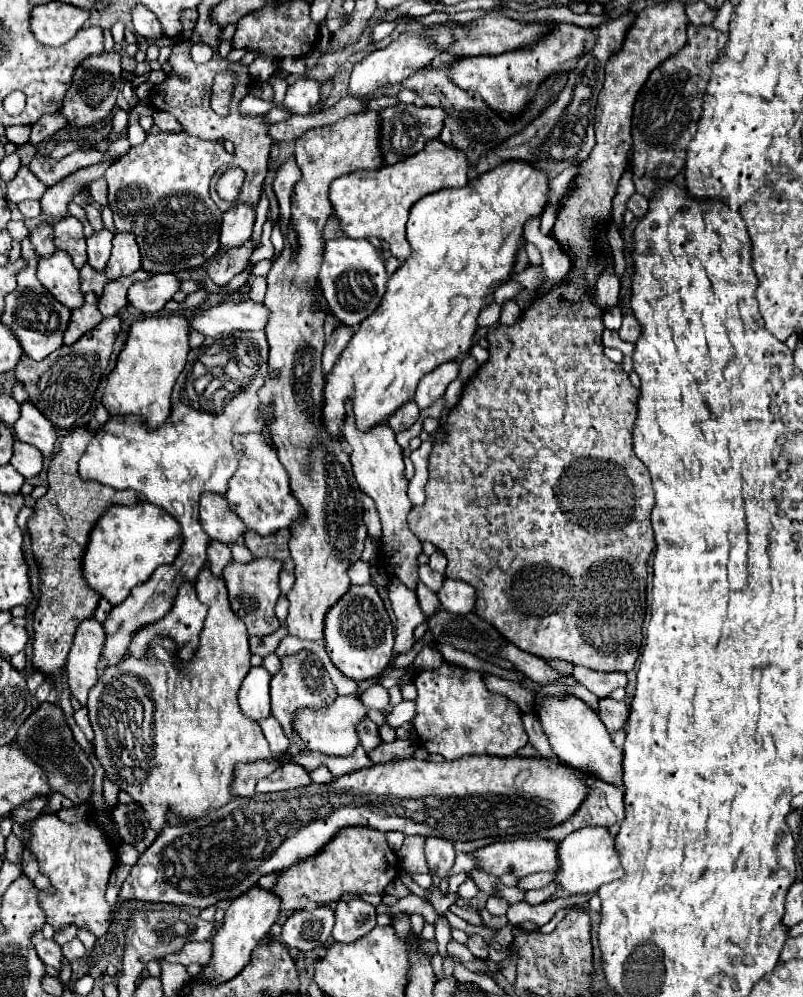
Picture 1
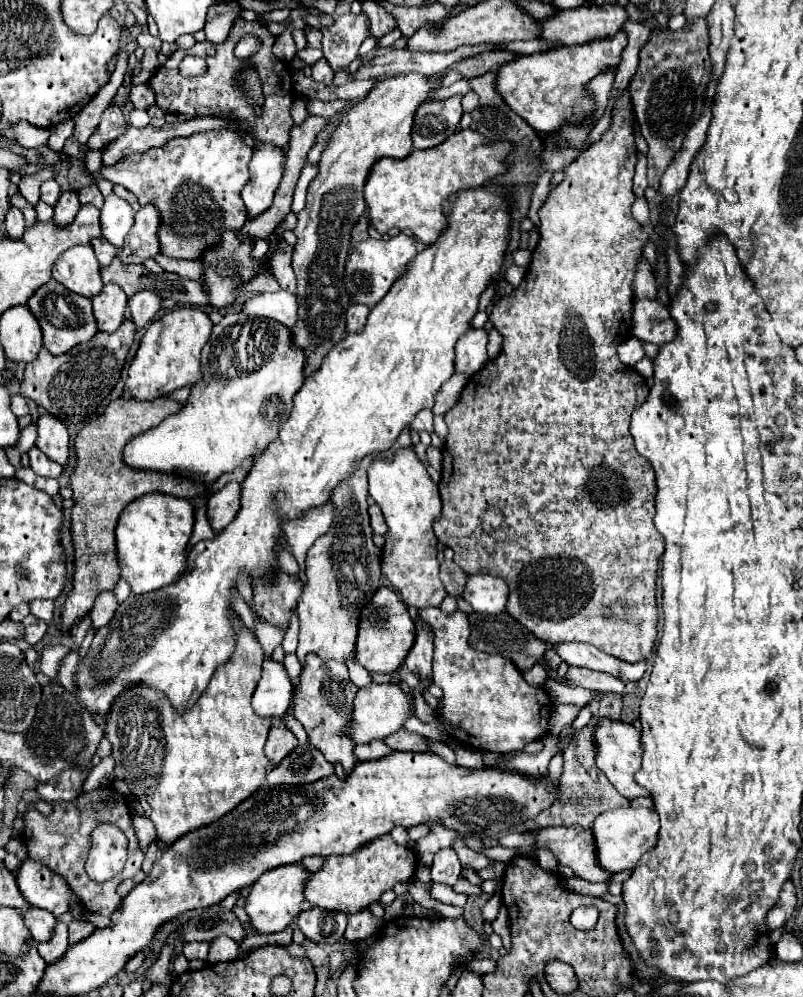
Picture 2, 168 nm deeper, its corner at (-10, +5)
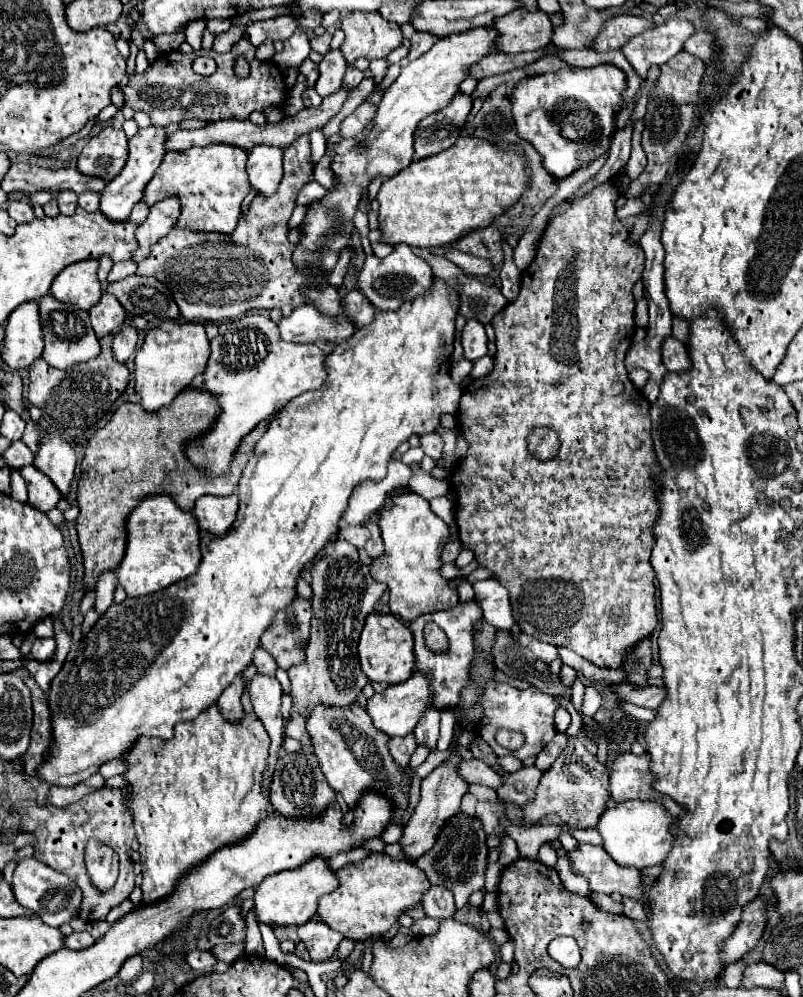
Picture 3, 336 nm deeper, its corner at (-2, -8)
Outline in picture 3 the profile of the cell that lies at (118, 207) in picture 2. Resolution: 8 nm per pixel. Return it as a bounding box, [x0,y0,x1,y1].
[101,125,167,221]

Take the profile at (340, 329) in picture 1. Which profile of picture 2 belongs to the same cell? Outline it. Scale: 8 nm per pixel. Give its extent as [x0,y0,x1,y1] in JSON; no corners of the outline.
[347,304,369,334]

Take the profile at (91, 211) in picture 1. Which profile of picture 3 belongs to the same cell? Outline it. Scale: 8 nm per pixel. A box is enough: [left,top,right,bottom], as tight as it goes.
[79,191,101,211]

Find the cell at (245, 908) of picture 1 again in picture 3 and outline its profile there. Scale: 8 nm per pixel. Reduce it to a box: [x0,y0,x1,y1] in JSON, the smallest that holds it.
[255,857,339,927]

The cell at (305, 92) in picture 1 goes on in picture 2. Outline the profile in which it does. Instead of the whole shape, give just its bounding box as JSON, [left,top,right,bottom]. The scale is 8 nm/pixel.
[313,60,333,86]

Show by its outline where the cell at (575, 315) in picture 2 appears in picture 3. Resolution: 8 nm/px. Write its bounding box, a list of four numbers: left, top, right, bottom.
[451,181,659,669]

